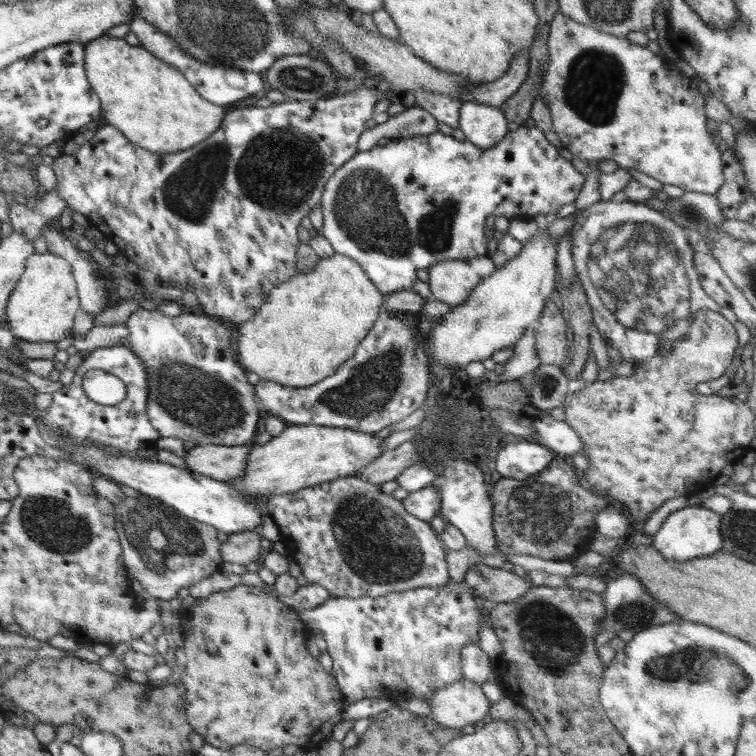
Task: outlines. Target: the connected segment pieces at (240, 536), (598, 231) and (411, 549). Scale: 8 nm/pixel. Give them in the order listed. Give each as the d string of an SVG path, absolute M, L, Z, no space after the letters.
M259 531L231 533L228 540L220 546L221 558L226 563L235 563L245 567L251 562L262 559Z
M616 198L600 200L583 209L568 233L571 239L575 271L580 277L580 283L584 287L586 300L592 311L594 329L610 342L614 350L620 352L624 360L636 364L640 360L658 355L660 340L676 342L684 338L689 332L692 316L704 309L713 310L728 319L734 329L738 330L740 346L738 342L734 358L720 378L700 382L695 389L704 396L716 395L723 386L733 382L736 369L742 364L742 352L744 352L744 346L750 342L751 333L746 330L744 323L738 322L738 317L727 306L720 306L704 292L694 267L696 249L688 243L688 234L684 227L680 227L666 216L665 212L655 210L646 202L636 203Z
M354 475L337 478L330 482L323 482L319 485L297 490L296 492L270 495L264 508L268 508L274 527L280 532L279 538L282 540L284 548L288 550L288 558L298 564L309 584L322 586L325 590L328 590L331 597L361 598L366 596L379 598L397 591L414 590L416 588L439 588L449 582L445 558L447 551L431 524L415 518L412 514L408 514L406 509L404 509L403 501L397 500L391 494L382 491L378 483L374 484Z

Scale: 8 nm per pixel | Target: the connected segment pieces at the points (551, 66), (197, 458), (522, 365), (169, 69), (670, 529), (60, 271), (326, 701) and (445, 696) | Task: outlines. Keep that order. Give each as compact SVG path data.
M560 12L556 13L552 19L547 46L549 60L543 67L545 74L536 97L542 97L544 103L549 107L552 131L558 134L562 146L567 147L574 157L580 158L582 162L586 162L590 166L596 166L599 162L616 162L620 169L630 168L630 170L644 172L644 174L652 176L652 178L657 179L663 185L675 185L684 191L714 195L724 185L721 150L715 144L717 138L710 135L711 133L706 125L709 118L705 112L706 102L703 97L705 92L692 72L679 63L674 63L653 54L646 46L636 46L626 37L616 37L612 34L600 32L600 30L580 24L572 20L568 15Z
M270 432L256 435L252 442L240 446L206 445L196 446L184 456L187 468L204 476L219 481L242 478L248 464L248 454L252 452L254 444L264 444L272 436Z
M528 328L524 331L524 335L516 341L512 346L512 359L508 362L499 364L499 382L518 381L520 376L528 374L536 370L541 365L538 355L536 355L536 337L534 330Z
M103 34L86 43L86 46L85 74L101 103L102 115L106 122L120 130L130 142L146 150L156 154L172 154L188 150L206 140L212 132L216 132L224 116L227 115L224 106L207 102L196 93L180 70L152 55L140 45L130 46L124 38L110 38Z
M700 506L681 508L672 512L664 520L660 530L650 538L650 544L665 560L673 562L702 559L714 555L724 543L719 530L721 516L722 514Z
M52 252L34 253L28 257L27 266L14 286L4 313L8 317L9 331L18 339L28 342L57 342L72 333L76 314L81 310L77 284L72 272L72 264Z
M239 585L212 594L211 596L196 599L190 608L190 618L181 622L182 636L184 638L184 652L188 659L186 667L181 669L181 680L186 688L185 716L196 733L199 733L204 742L216 746L223 751L230 750L236 745L250 745L262 749L262 751L272 751L278 747L285 747L287 744L296 744L300 749L318 750L320 745L330 740L332 728L342 720L344 698L339 690L337 680L329 674L320 662L312 657L306 649L306 625L298 617L298 612L292 612L291 608L285 606L280 600L272 596L269 592L256 585Z
M464 678L436 690L426 702L432 719L448 728L478 726L492 708L492 702L486 698L481 685Z

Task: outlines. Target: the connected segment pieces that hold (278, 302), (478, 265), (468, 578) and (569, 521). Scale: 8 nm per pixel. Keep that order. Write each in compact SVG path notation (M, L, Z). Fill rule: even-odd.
M340 253L323 258L312 270L296 274L270 290L266 302L253 318L236 325L238 361L246 370L258 374L260 381L274 381L291 387L314 386L332 376L339 365L354 356L356 348L382 312L382 296L383 293L353 258Z
M489 255L464 260L447 260L429 269L428 284L436 301L458 305L466 301L472 290L496 270Z
M481 561L466 572L464 582L475 596L495 603L516 601L533 588L528 577L520 577L513 571L491 568Z
M556 457L550 461L550 465L544 468L539 473L533 474L531 477L525 479L515 479L502 477L494 484L494 492L492 492L491 500L493 502L493 528L496 536L497 546L502 553L508 555L530 555L532 557L540 557L545 560L558 560L573 562L581 554L589 551L589 545L591 544L594 536L597 534L596 523L594 523L596 512L602 508L606 508L611 504L611 501L603 497L602 495L596 494L590 490L581 480L580 471L574 466L572 458L567 457Z

